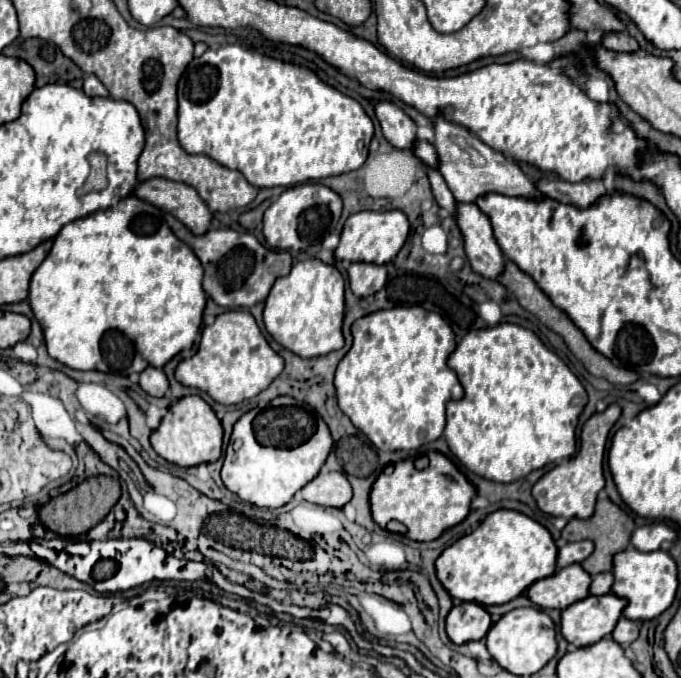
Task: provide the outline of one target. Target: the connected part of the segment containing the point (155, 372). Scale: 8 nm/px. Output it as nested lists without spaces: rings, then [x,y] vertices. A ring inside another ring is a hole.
[[[147,366],[141,374],[139,374],[139,386],[151,394],[151,396],[165,396],[167,394],[167,388],[169,388],[169,382],[167,382],[167,376],[163,374],[161,368],[153,368],[153,366]]]

